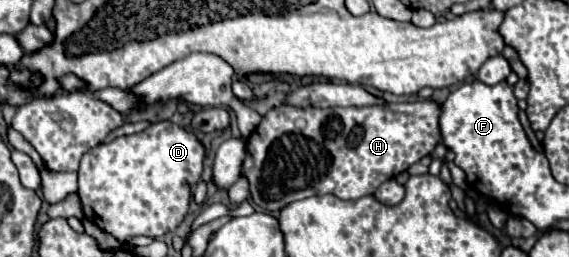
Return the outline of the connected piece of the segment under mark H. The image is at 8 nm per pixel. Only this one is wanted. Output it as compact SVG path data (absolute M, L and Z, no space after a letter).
M435 101L415 103L385 103L369 107L331 107L331 109L297 109L275 107L271 109L247 141L247 159L243 175L249 179L251 197L257 207L267 213L281 211L287 203L311 195L333 193L339 199L359 199L373 195L379 183L407 171L421 157L429 155L439 143L439 111Z

